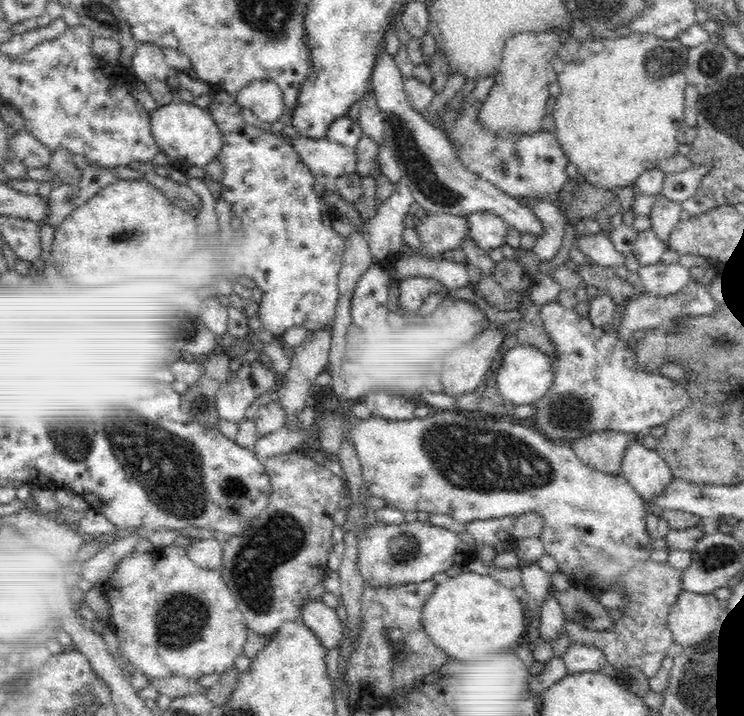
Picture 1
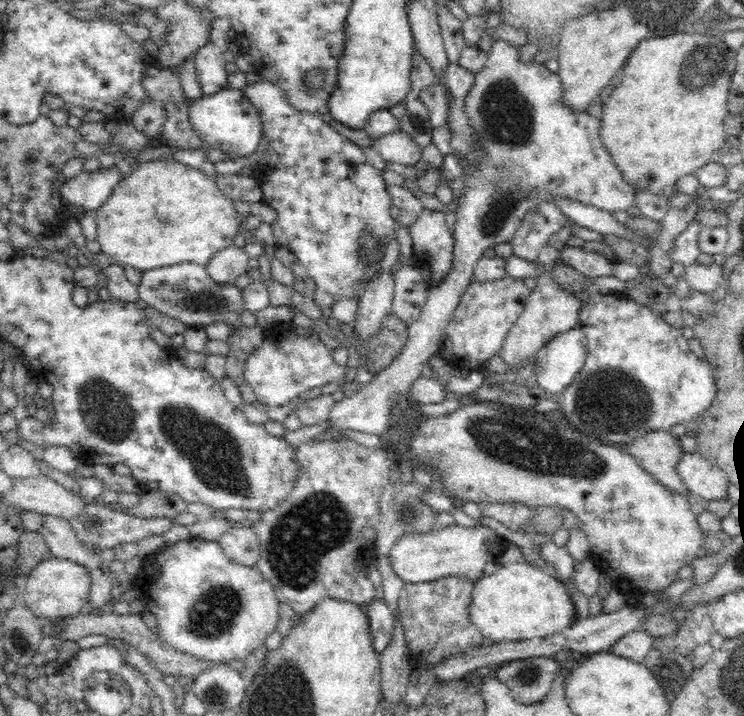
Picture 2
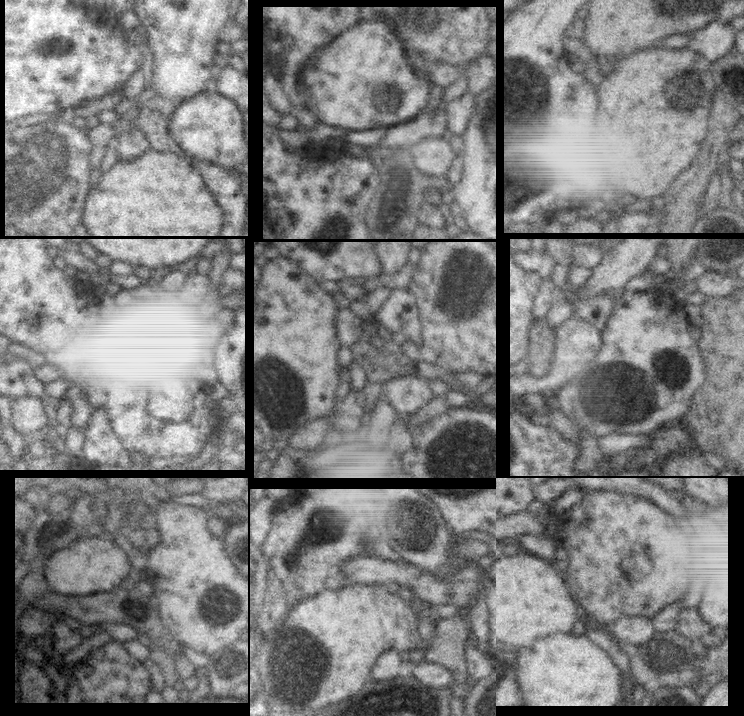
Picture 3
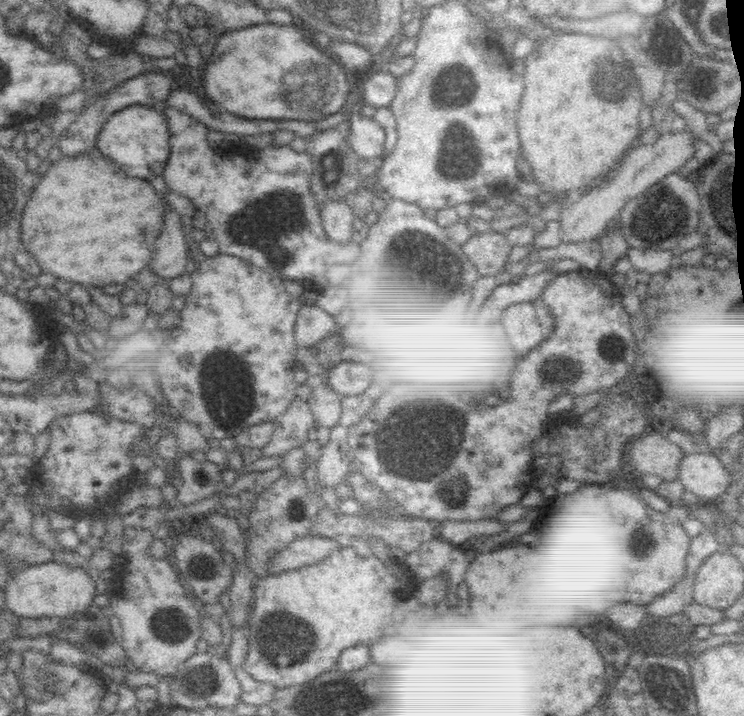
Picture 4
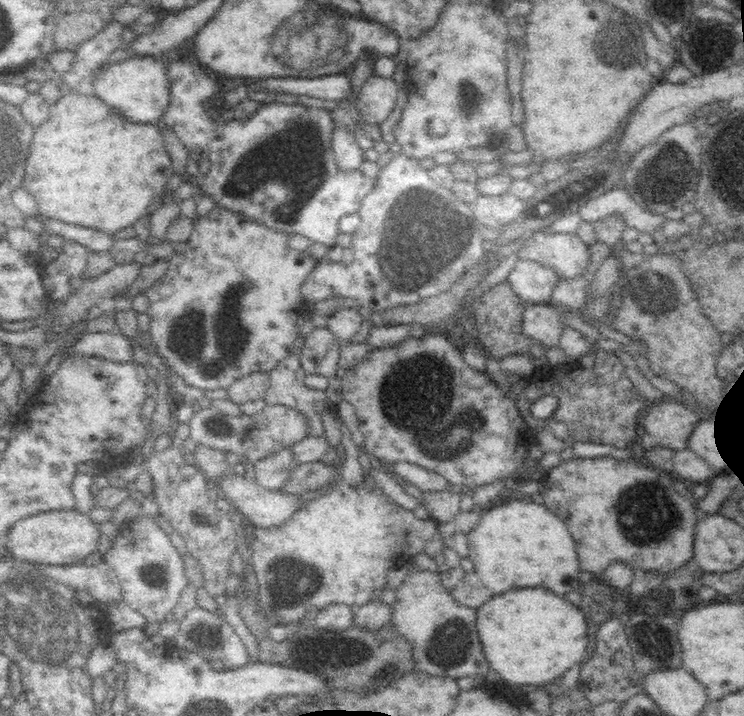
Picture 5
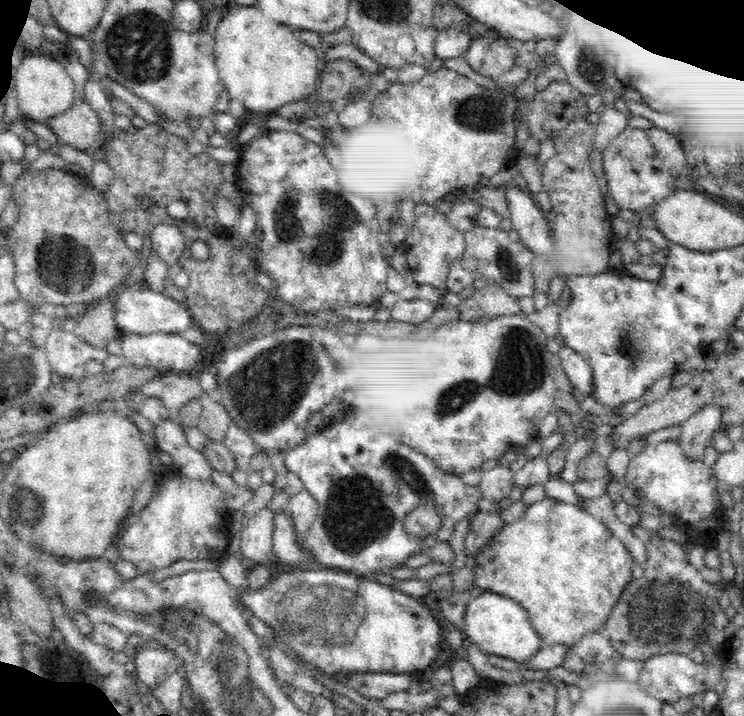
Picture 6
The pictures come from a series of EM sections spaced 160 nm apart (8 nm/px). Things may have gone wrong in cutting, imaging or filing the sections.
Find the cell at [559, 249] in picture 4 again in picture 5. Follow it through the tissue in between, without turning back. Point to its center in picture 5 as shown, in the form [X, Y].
[616, 202]

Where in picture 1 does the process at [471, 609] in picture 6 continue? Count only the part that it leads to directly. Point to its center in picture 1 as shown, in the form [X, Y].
[186, 132]

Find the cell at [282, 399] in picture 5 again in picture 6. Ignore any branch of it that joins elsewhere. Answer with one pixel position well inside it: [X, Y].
[430, 248]

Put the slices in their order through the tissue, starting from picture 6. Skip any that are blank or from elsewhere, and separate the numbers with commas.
6, 5, 4, 3, 2, 1

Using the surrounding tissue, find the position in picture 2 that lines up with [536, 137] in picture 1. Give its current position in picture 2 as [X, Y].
[588, 128]

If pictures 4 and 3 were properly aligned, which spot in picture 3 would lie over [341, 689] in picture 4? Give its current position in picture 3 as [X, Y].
[362, 707]

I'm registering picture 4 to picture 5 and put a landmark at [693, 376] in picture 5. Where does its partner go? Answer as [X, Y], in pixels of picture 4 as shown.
[692, 414]

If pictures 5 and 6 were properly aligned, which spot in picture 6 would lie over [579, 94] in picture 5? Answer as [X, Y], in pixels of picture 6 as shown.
[70, 477]

